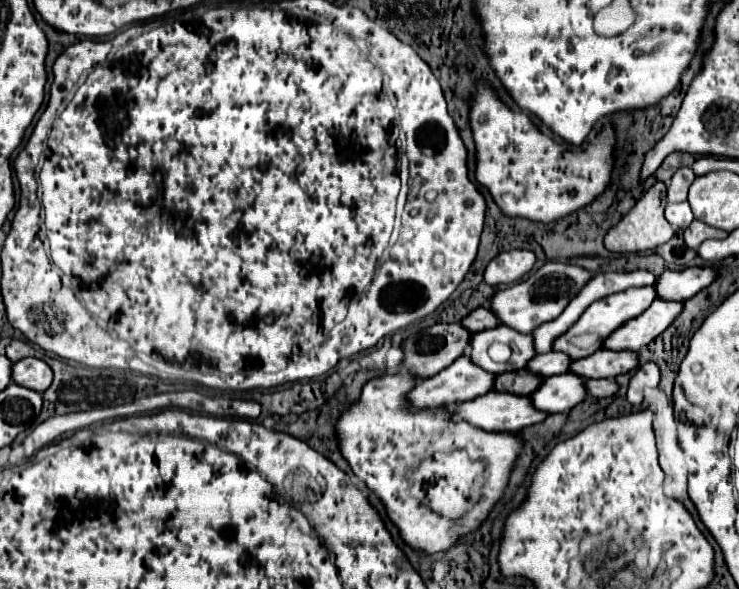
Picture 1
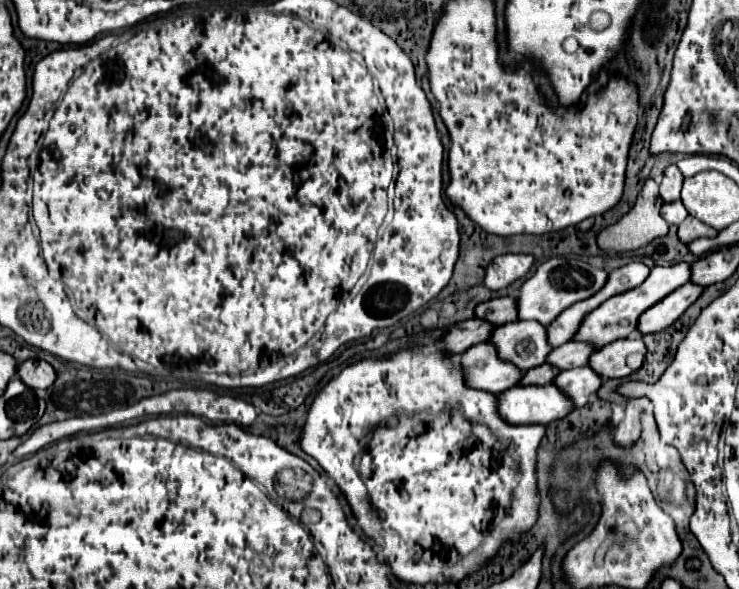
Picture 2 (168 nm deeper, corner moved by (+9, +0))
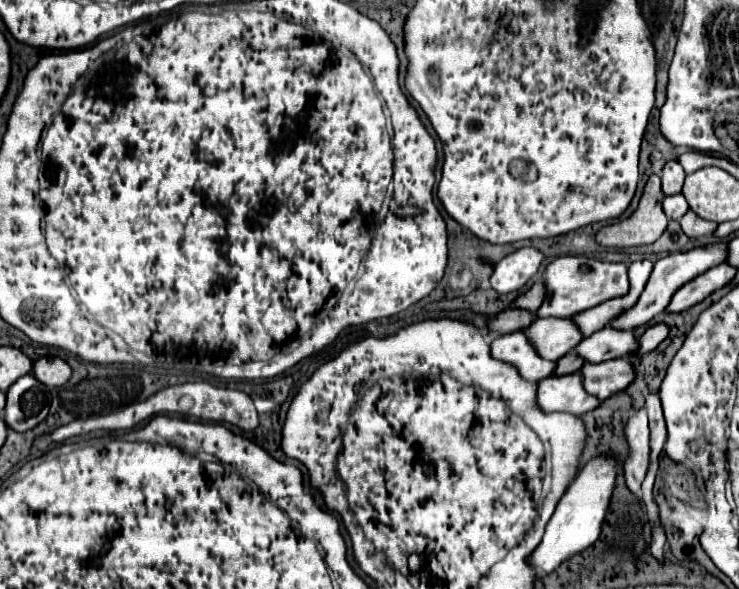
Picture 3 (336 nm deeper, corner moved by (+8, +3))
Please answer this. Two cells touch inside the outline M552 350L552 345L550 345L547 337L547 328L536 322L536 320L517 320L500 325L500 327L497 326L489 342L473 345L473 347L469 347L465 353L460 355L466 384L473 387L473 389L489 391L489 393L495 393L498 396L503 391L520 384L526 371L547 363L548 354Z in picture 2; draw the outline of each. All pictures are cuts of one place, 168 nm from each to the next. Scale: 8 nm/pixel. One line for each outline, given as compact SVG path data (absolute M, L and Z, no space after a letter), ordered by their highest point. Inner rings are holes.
M517 320L497 326L489 342L494 343L501 359L515 363L525 372L547 363L548 354L553 350L548 341L547 328L536 320Z
M491 342L473 345L460 356L466 384L496 396L520 384L525 375L515 363L501 359Z

